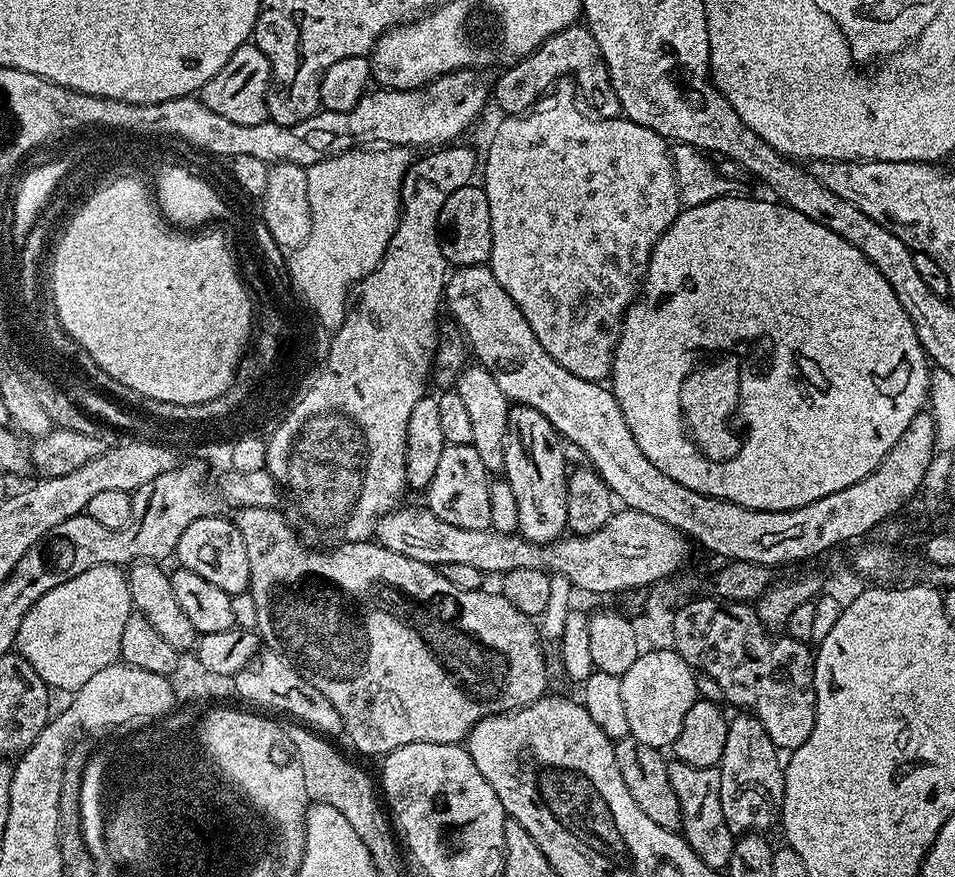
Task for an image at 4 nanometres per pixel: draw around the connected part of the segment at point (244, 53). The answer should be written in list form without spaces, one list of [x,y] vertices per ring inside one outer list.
[[[255,42],[238,46],[234,54],[230,54],[230,62],[210,78],[200,89],[198,98],[214,114],[222,114],[222,118],[230,118],[230,122],[239,122],[242,126],[258,126],[258,122],[268,119],[268,89],[272,83],[272,67]]]

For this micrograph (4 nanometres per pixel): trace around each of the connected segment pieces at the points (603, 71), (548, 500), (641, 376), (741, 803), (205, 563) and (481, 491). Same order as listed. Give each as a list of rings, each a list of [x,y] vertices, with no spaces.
[[[573,26],[546,38],[546,42],[539,44],[529,56],[521,56],[503,71],[494,80],[494,104],[496,100],[501,113],[509,116],[518,116],[529,111],[553,85],[568,77],[574,81],[579,95],[588,99],[587,107],[599,119],[615,120],[621,115],[618,94],[614,94],[614,86],[608,77],[608,67],[602,58],[598,42],[587,26]]]
[[[512,404],[508,409],[508,437],[504,443],[503,479],[510,482],[514,498],[518,498],[518,532],[532,544],[549,544],[561,539],[568,527],[566,494],[568,472],[564,468],[564,448],[554,426],[525,404]]]
[[[740,195],[719,196],[702,206],[684,208],[676,215],[674,223],[660,235],[658,242],[652,247],[651,256],[648,257],[646,279],[643,281],[642,291],[624,312],[620,326],[620,342],[612,354],[610,387],[618,406],[622,408],[622,418],[626,418],[626,426],[630,426],[630,434],[634,434],[634,442],[638,442],[642,454],[646,454],[646,458],[650,458],[650,462],[654,462],[654,466],[658,466],[662,474],[674,478],[674,482],[682,482],[682,486],[690,486],[690,490],[698,490],[698,494],[706,494],[719,500],[729,500],[759,512],[781,512],[810,506],[810,502],[818,502],[818,498],[838,494],[838,490],[846,490],[846,486],[854,486],[854,482],[862,482],[862,478],[869,476],[879,466],[882,458],[886,458],[886,454],[894,446],[894,442],[906,432],[906,426],[910,426],[910,422],[919,412],[925,411],[928,404],[930,361],[924,347],[918,342],[918,334],[914,330],[914,322],[910,322],[910,314],[906,314],[902,302],[898,302],[898,294],[890,290],[890,282],[886,282],[886,278],[869,262],[866,254],[862,254],[862,250],[854,250],[854,246],[850,246],[850,242],[834,234],[834,230],[826,230],[826,226],[818,222],[810,222],[806,214],[798,214],[798,210],[787,208],[785,204],[773,202],[771,199],[768,199],[769,201],[751,200],[748,196]]]
[[[736,714],[728,721],[726,734],[726,750],[720,768],[722,778],[722,814],[726,814],[726,826],[730,826],[733,834],[746,832],[767,833],[772,823],[781,819],[784,810],[784,769],[776,768],[778,749],[770,734],[766,734],[763,719],[755,714]]]
[[[209,514],[190,522],[186,530],[182,530],[182,538],[178,538],[178,546],[174,553],[175,559],[183,567],[194,570],[206,582],[214,582],[221,590],[226,590],[232,597],[241,592],[249,591],[250,562],[246,542],[242,542],[242,534],[236,529],[235,523],[224,516]]]
[[[445,444],[442,450],[442,458],[438,458],[438,470],[434,470],[434,478],[429,482],[426,495],[426,506],[442,522],[451,522],[453,526],[462,526],[462,530],[486,530],[491,528],[490,522],[490,473],[486,466],[482,466],[482,458],[478,458],[478,450],[474,450],[471,444],[454,446]]]

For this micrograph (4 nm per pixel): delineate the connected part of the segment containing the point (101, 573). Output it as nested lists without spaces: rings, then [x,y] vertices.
[[[95,564],[90,570],[62,582],[38,600],[35,606],[25,614],[16,628],[15,647],[19,655],[26,658],[38,670],[49,689],[61,688],[67,694],[74,694],[92,675],[98,674],[105,666],[117,663],[122,642],[122,630],[129,616],[133,615],[132,595],[128,589],[128,577],[123,567],[115,564]]]

